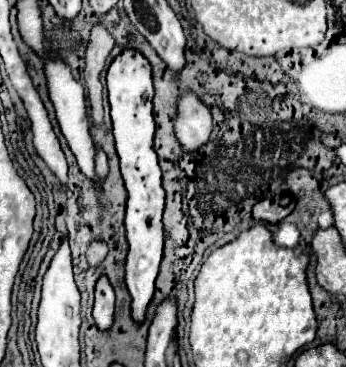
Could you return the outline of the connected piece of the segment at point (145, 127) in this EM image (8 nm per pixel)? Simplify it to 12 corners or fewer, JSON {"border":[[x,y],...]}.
{"border":[[126,48],[106,72],[128,190],[130,316],[146,320],[162,260],[164,190],[152,66]]}

